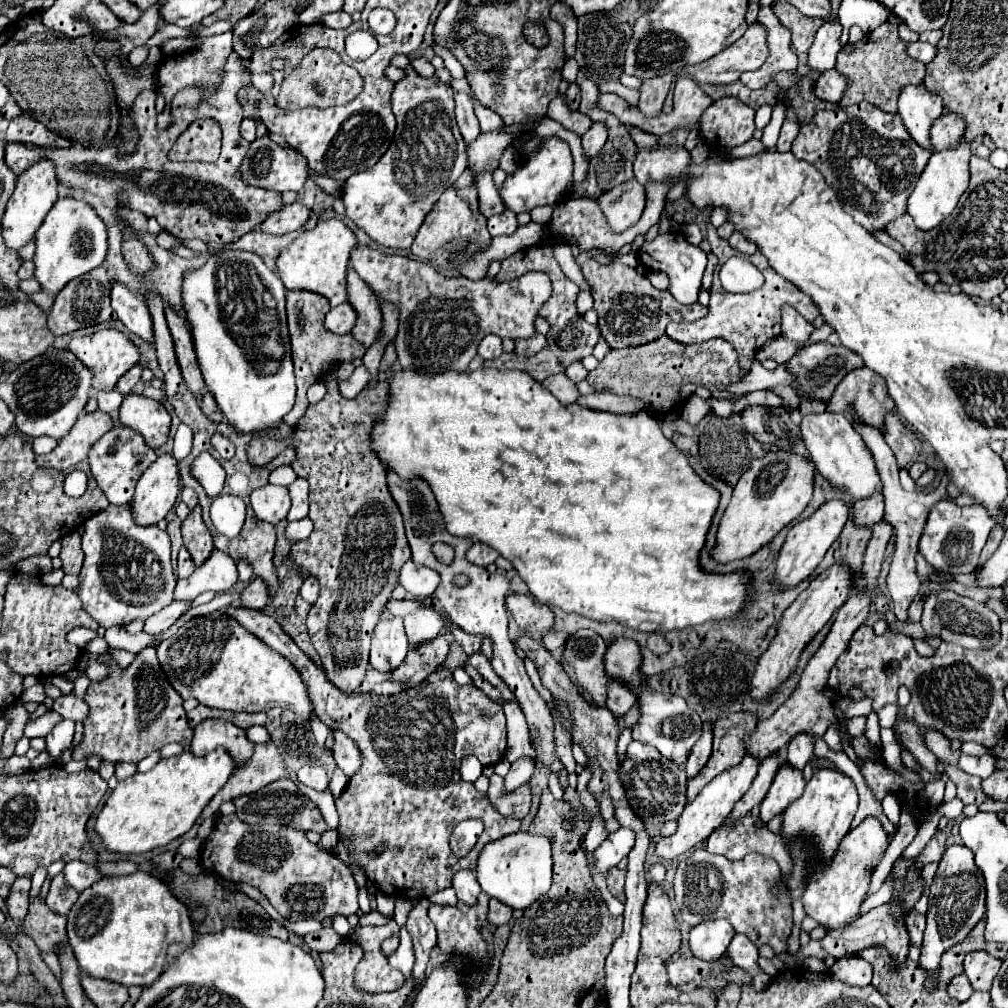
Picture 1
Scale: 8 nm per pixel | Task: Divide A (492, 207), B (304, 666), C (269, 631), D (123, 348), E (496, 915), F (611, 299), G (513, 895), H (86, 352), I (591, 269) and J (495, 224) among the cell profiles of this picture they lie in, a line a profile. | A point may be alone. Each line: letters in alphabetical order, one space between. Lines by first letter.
A
B C
D H
E
F I
G
J

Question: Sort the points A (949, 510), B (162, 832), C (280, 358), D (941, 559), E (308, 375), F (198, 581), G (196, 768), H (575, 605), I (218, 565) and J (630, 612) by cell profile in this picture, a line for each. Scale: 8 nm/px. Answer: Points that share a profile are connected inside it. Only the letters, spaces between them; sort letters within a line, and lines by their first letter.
A D
B G
C
E
F I
H J

